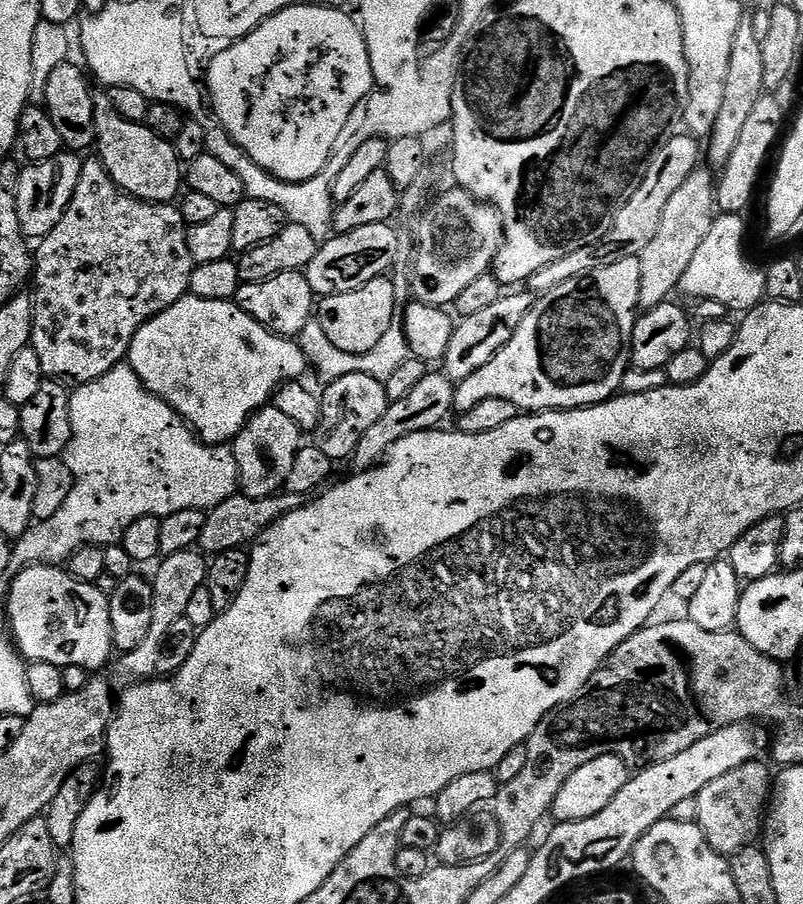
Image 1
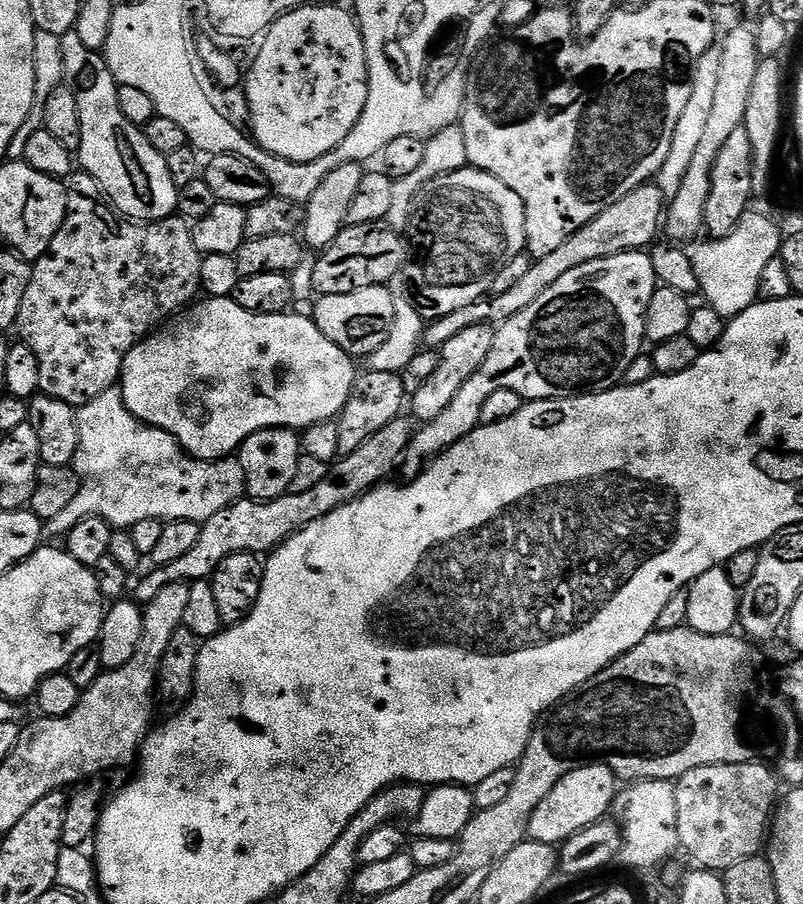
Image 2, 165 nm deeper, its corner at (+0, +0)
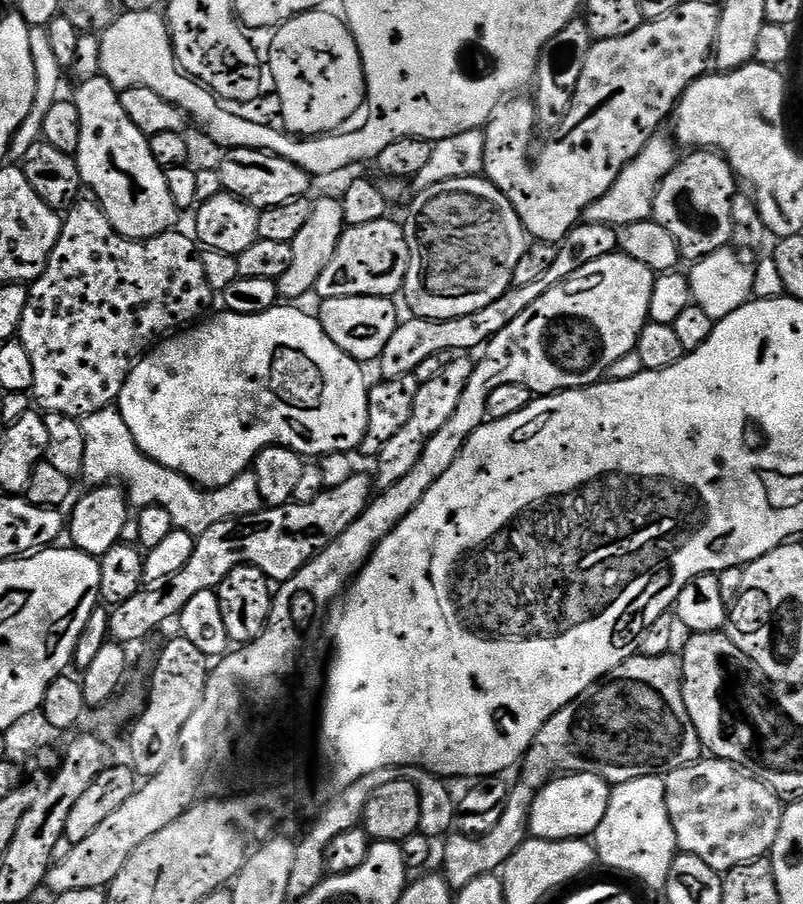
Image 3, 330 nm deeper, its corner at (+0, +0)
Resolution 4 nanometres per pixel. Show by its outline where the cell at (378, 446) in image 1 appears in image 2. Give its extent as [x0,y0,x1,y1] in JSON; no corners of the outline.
[135,418,413,602]

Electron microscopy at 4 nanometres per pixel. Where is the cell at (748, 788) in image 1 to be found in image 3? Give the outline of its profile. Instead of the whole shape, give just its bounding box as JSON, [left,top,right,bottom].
[663,758,785,874]

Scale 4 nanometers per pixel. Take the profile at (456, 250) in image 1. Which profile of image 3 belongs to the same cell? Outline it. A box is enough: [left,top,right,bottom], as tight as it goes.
[402,176,526,320]

